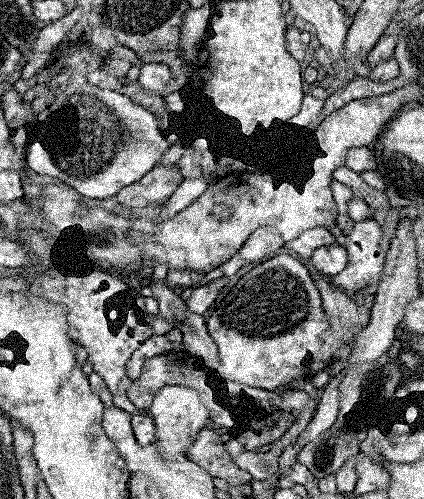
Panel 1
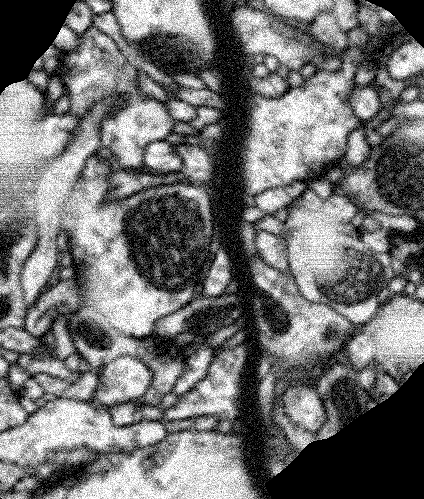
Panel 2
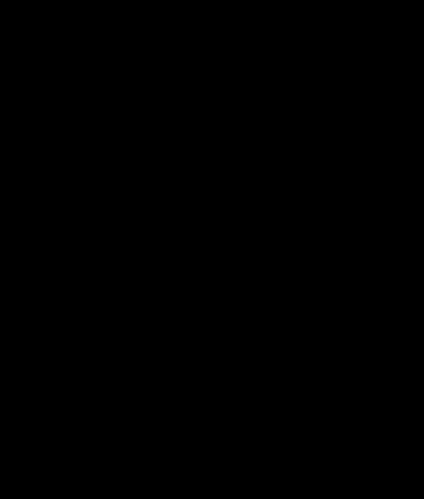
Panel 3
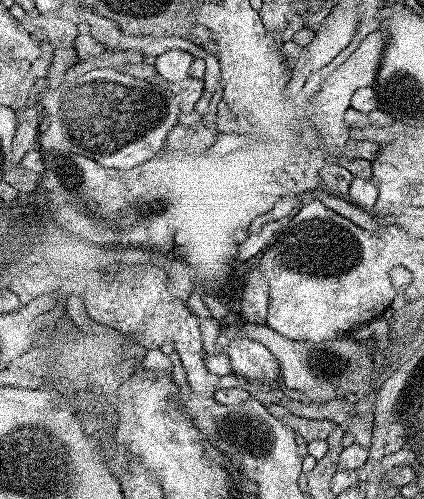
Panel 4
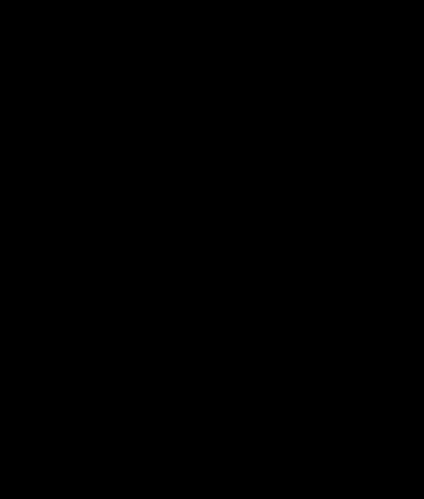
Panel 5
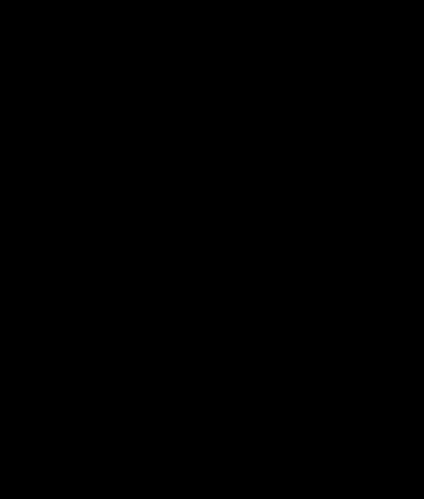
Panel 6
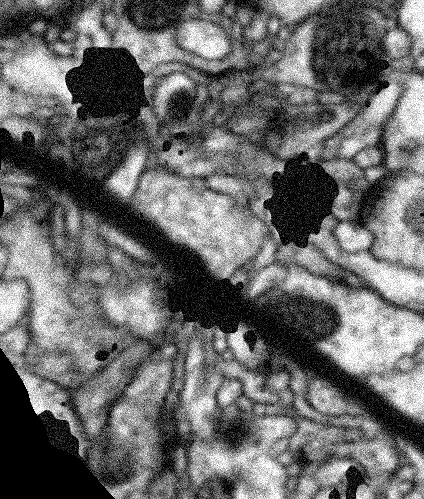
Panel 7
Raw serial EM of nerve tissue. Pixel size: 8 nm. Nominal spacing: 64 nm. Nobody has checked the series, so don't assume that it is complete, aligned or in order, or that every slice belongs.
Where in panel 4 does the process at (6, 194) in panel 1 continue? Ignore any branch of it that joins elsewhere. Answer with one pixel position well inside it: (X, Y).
(34, 161)

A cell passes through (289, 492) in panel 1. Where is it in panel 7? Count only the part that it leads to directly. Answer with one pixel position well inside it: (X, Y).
(339, 471)

